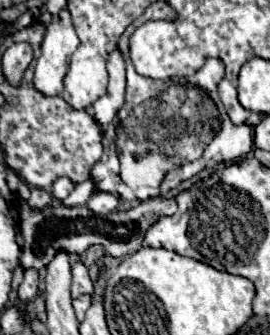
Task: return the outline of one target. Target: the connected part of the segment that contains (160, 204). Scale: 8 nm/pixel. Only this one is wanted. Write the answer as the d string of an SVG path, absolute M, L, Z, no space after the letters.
M147 199L133 209L115 211L109 215L97 215L89 207L45 207L43 211L31 211L27 203L21 203L21 231L25 235L25 249L19 261L23 269L45 269L45 265L55 257L57 249L81 255L89 245L95 243L105 245L105 251L113 257L135 253L143 247L143 235L149 225L161 215L175 213L175 209L177 205L173 199Z

